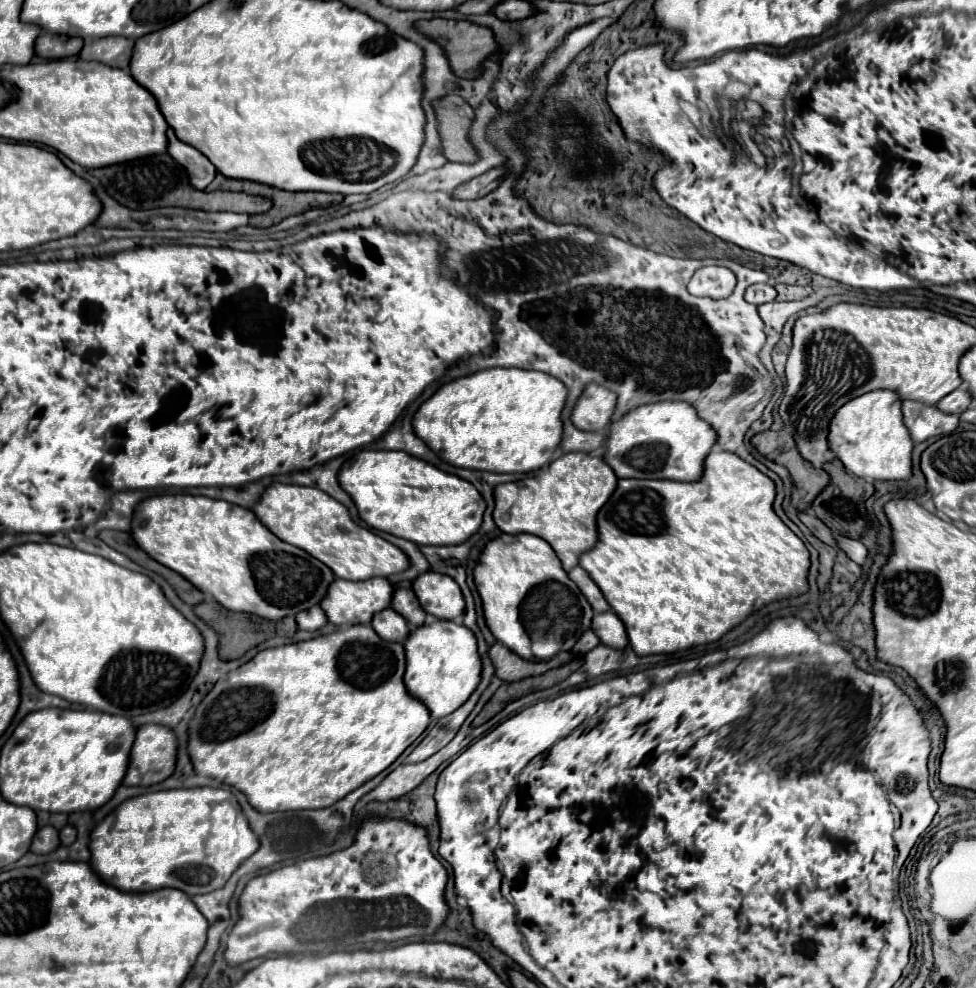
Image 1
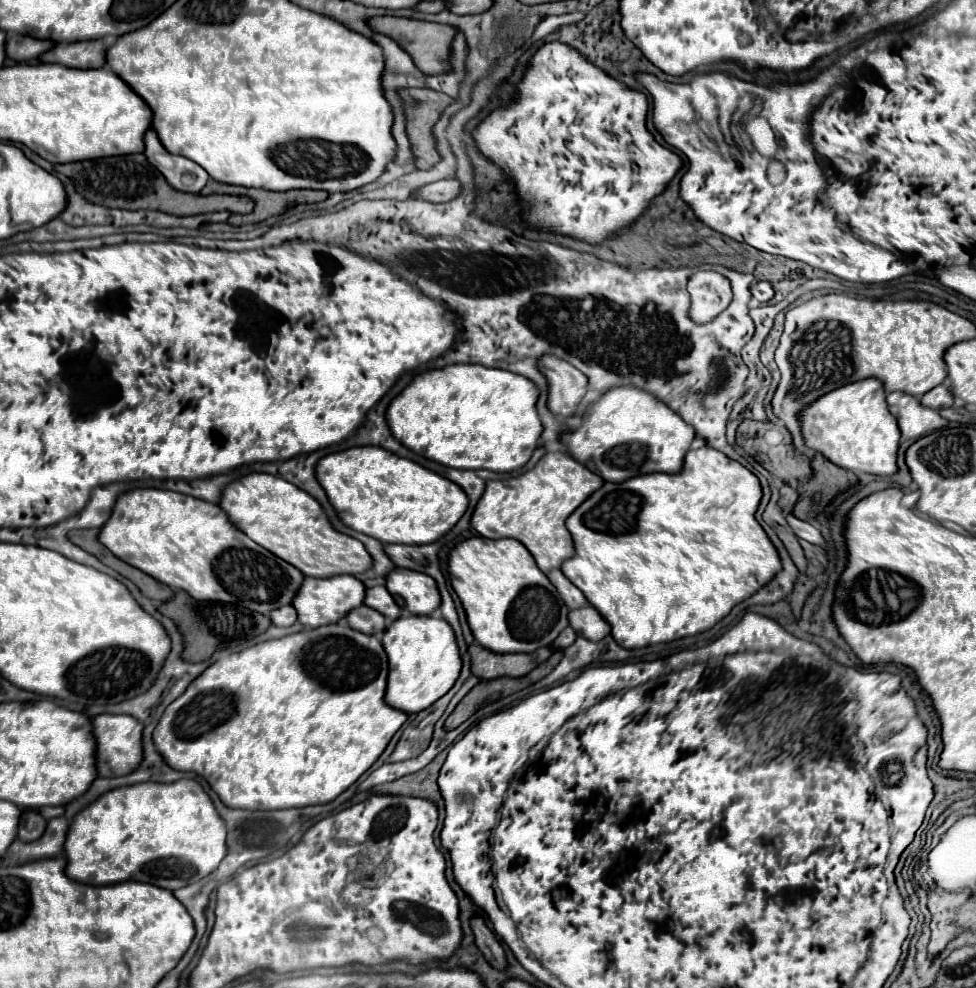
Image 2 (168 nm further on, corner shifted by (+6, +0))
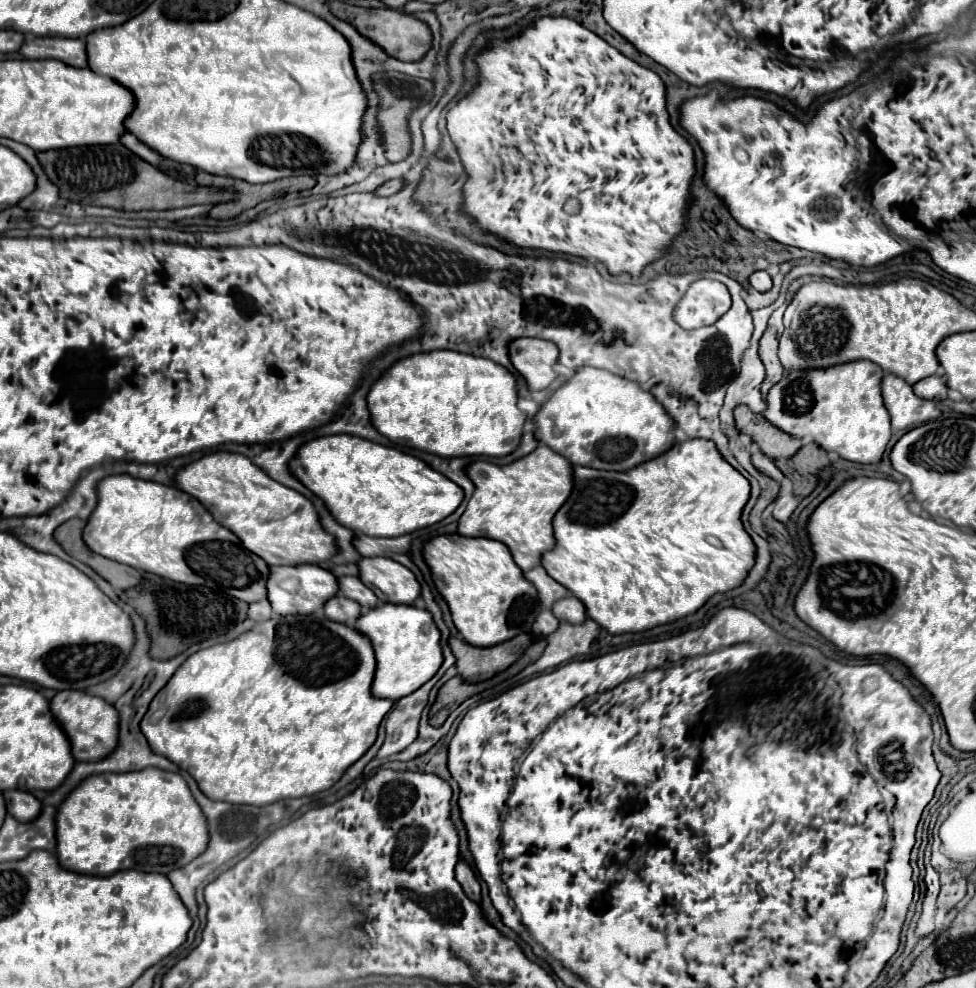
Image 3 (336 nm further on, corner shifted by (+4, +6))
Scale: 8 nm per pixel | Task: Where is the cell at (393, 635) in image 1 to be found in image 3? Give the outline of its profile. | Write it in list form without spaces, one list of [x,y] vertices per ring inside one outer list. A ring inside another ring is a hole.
[[[333,596],[323,604],[325,616],[329,620],[337,620],[343,624],[355,624],[355,620],[361,616],[361,608],[357,608],[357,604],[353,604],[353,600],[345,600],[345,596]]]

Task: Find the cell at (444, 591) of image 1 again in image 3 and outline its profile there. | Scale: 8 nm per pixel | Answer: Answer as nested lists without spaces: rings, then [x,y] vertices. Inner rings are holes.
[[[361,558],[357,562],[359,580],[379,588],[389,602],[413,604],[419,598],[419,582],[415,576],[399,562],[389,558]]]

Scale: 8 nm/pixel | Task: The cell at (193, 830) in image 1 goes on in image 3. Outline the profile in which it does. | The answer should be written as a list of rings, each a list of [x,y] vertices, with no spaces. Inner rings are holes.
[[[145,768],[125,774],[95,774],[85,780],[61,802],[55,814],[57,860],[63,868],[95,876],[109,876],[119,870],[141,870],[169,874],[181,868],[205,848],[209,832],[205,832],[205,816],[193,800],[183,776],[159,768]]]

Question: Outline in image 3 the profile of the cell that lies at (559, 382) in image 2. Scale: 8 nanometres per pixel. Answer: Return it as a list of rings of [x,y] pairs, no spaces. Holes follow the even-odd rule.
[[[515,338],[507,344],[513,368],[525,378],[531,390],[547,388],[555,378],[551,364],[557,362],[557,346],[541,338]]]

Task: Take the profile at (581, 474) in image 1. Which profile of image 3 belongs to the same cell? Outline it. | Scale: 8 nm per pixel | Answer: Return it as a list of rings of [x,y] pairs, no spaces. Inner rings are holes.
[[[539,444],[531,454],[507,466],[497,466],[485,460],[471,462],[465,468],[465,474],[475,484],[475,490],[457,522],[457,532],[461,536],[483,536],[503,542],[523,572],[537,566],[541,554],[555,544],[551,520],[573,486],[569,462],[563,456],[557,456],[549,446]]]

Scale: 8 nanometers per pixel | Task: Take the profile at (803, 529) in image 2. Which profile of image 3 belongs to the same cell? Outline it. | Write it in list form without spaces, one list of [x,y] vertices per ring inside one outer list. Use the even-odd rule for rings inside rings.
[[[781,494],[773,504],[773,516],[779,522],[787,522],[793,510],[795,510],[795,496],[793,494]]]

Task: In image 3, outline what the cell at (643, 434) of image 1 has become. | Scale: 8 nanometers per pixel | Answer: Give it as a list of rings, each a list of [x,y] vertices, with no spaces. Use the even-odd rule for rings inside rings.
[[[577,368],[567,382],[563,382],[547,402],[543,402],[533,418],[535,422],[535,438],[541,444],[547,444],[551,450],[567,458],[571,464],[577,466],[589,466],[597,470],[615,470],[625,472],[631,470],[645,460],[655,458],[657,454],[665,452],[673,446],[673,420],[669,420],[669,414],[653,400],[653,396],[637,384],[629,380],[621,380],[619,376],[613,376],[611,372],[599,370],[599,368]]]

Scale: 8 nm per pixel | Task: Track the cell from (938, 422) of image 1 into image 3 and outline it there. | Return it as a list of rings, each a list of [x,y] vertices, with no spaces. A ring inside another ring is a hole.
[[[885,374],[881,380],[881,392],[891,416],[893,430],[905,430],[917,424],[939,418],[939,410],[933,400],[923,400],[913,394],[913,388],[899,376]]]

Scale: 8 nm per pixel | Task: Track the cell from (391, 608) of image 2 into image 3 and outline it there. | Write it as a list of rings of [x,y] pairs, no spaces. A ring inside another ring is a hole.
[[[339,576],[337,584],[339,584],[339,592],[343,596],[359,602],[363,612],[371,610],[377,604],[377,596],[357,576]]]

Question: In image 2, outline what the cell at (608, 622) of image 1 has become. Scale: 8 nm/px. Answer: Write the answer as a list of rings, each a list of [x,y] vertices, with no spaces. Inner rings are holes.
[[[583,606],[583,610],[571,610],[571,628],[579,636],[593,642],[599,642],[611,634],[611,626],[593,606]]]

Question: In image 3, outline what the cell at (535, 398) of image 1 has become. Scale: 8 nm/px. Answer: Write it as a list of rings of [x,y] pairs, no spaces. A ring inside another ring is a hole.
[[[453,350],[419,352],[397,360],[369,388],[367,408],[377,432],[387,436],[391,442],[419,448],[441,458],[505,456],[519,446],[521,428],[527,420],[527,416],[517,408],[517,386],[511,372],[491,360]]]

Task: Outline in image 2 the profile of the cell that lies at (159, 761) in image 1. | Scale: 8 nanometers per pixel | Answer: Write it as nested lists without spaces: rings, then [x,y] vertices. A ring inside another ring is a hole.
[[[101,714],[93,718],[97,738],[97,770],[101,778],[117,778],[135,772],[143,762],[143,724],[133,716]]]

